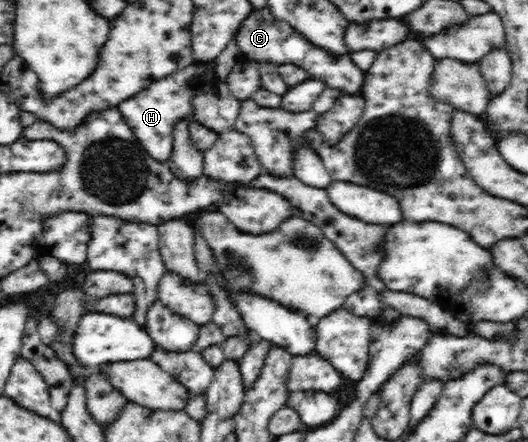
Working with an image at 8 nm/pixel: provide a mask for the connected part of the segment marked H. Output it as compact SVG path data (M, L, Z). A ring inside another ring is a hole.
M193 62L183 70L175 71L166 78L153 82L147 89L118 104L118 109L125 118L134 135L142 143L143 148L159 162L166 162L174 149L174 126L179 122L191 122L193 118L193 98L205 88L200 82L207 72L207 63Z

